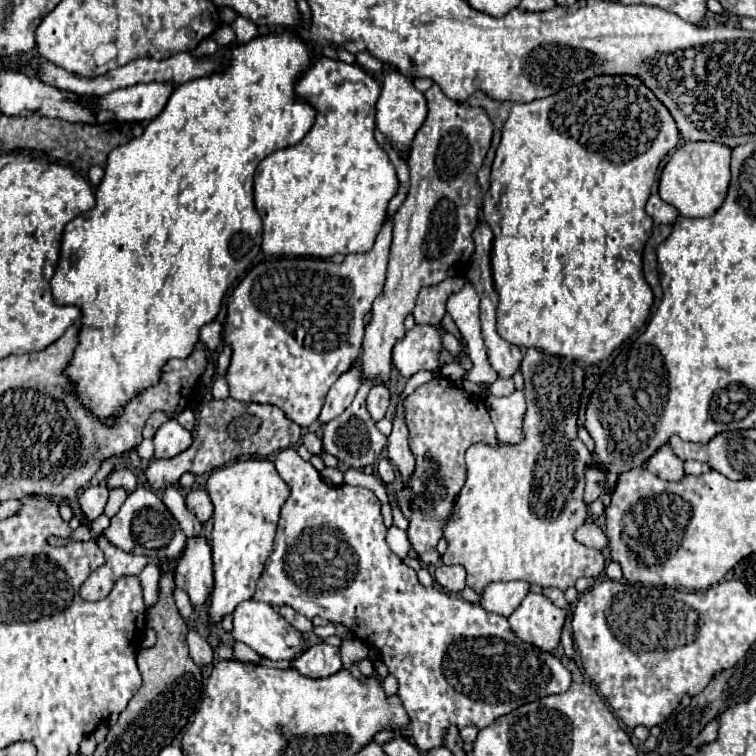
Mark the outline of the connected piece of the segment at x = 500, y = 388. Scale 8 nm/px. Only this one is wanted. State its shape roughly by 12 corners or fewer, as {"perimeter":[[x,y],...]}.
{"perimeter":[[497,378],[491,384],[493,396],[507,396],[515,390],[511,378]]}

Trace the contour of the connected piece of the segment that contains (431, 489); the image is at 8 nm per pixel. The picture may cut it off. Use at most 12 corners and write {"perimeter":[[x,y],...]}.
{"perimeter":[[439,376],[405,400],[411,478],[393,494],[423,566],[463,488],[497,446],[485,400]]}

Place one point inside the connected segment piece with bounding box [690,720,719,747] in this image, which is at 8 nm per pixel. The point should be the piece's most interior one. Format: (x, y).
(709, 733)

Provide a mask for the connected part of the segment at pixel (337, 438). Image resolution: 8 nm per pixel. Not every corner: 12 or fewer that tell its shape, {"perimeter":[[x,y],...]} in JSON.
{"perimeter":[[363,382],[355,400],[323,428],[323,452],[345,468],[377,462],[387,438],[373,424]]}

